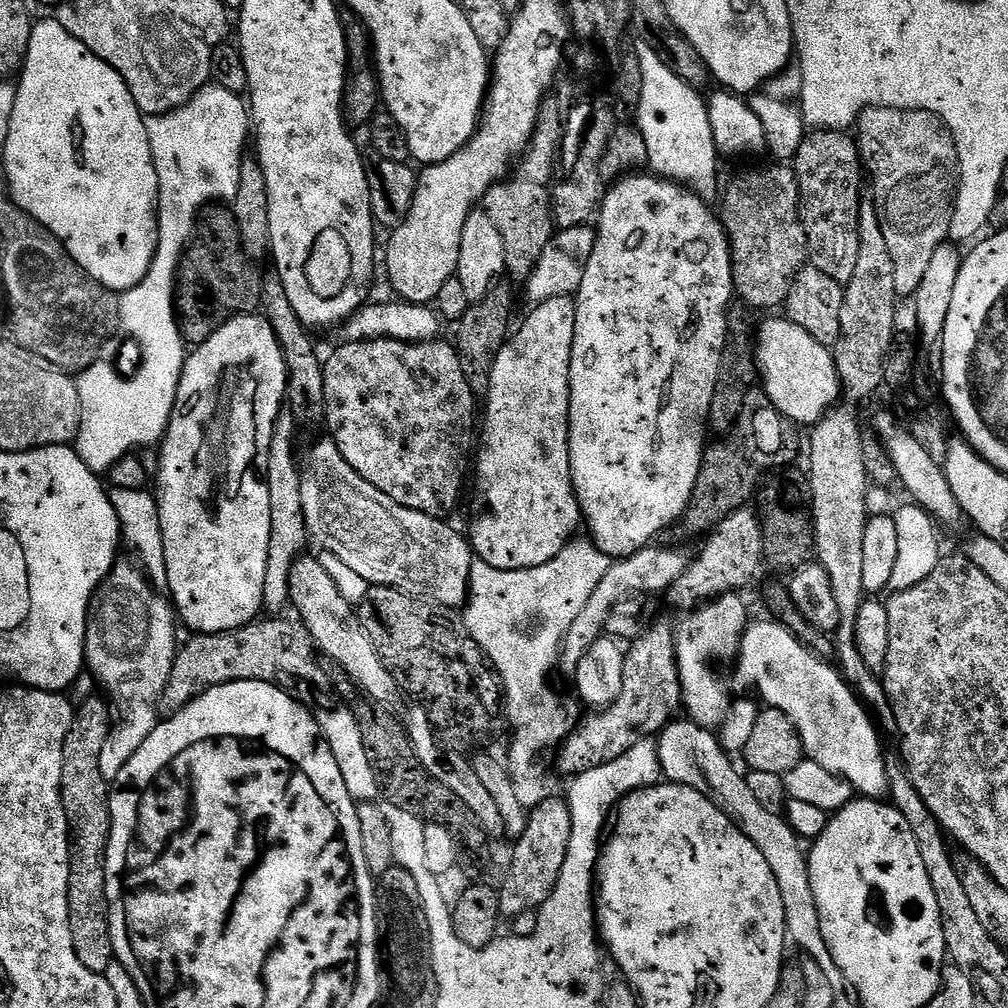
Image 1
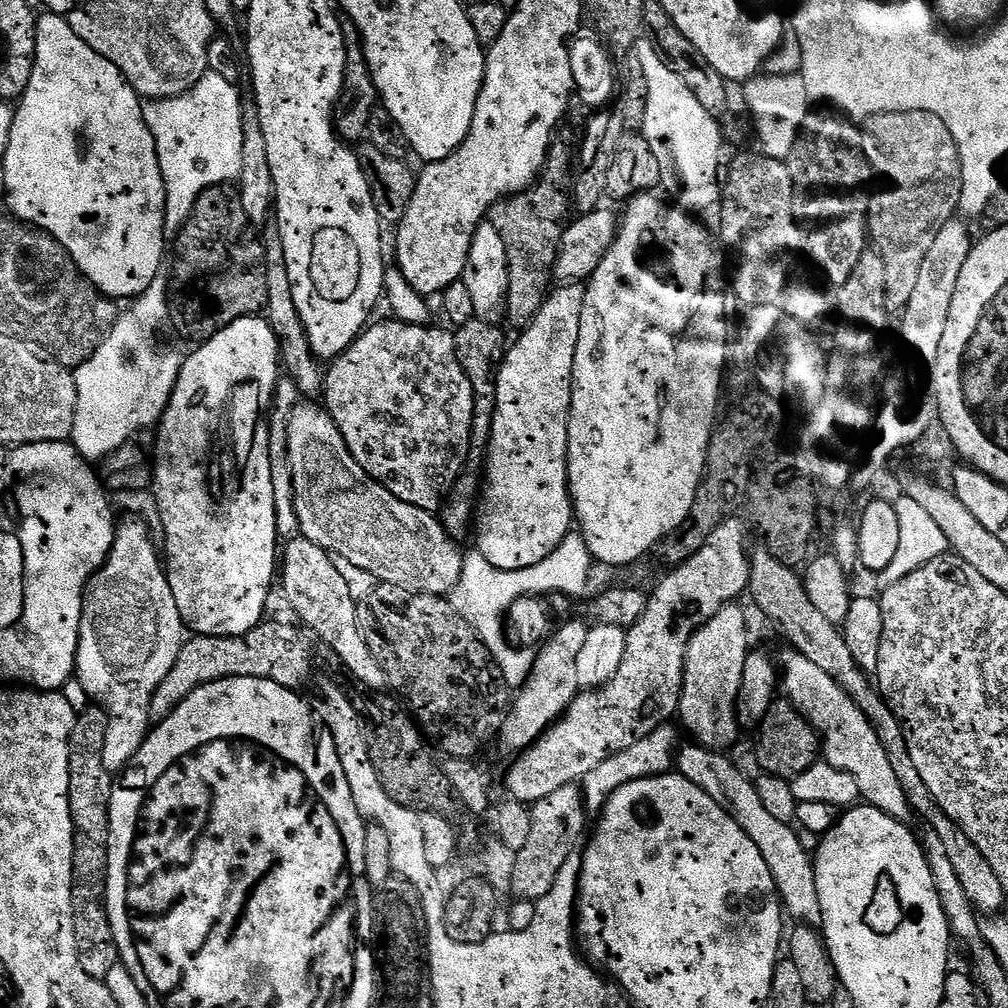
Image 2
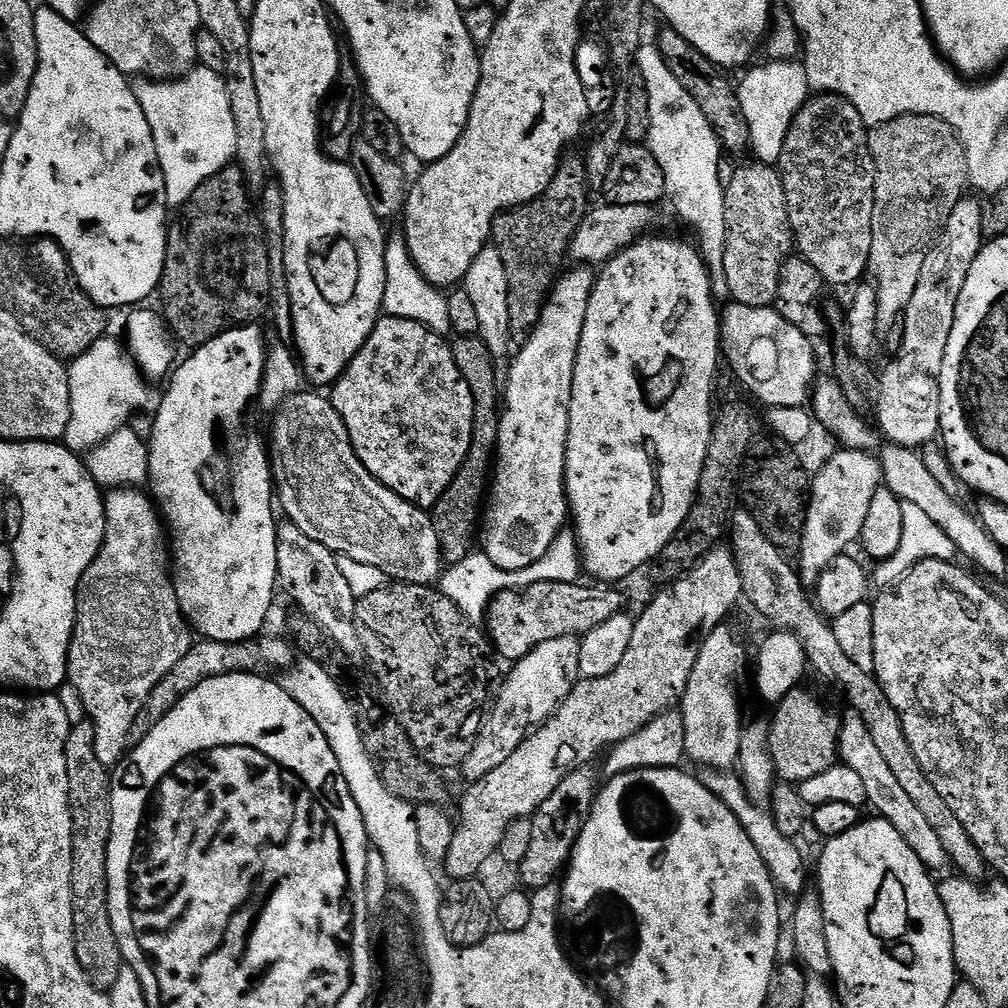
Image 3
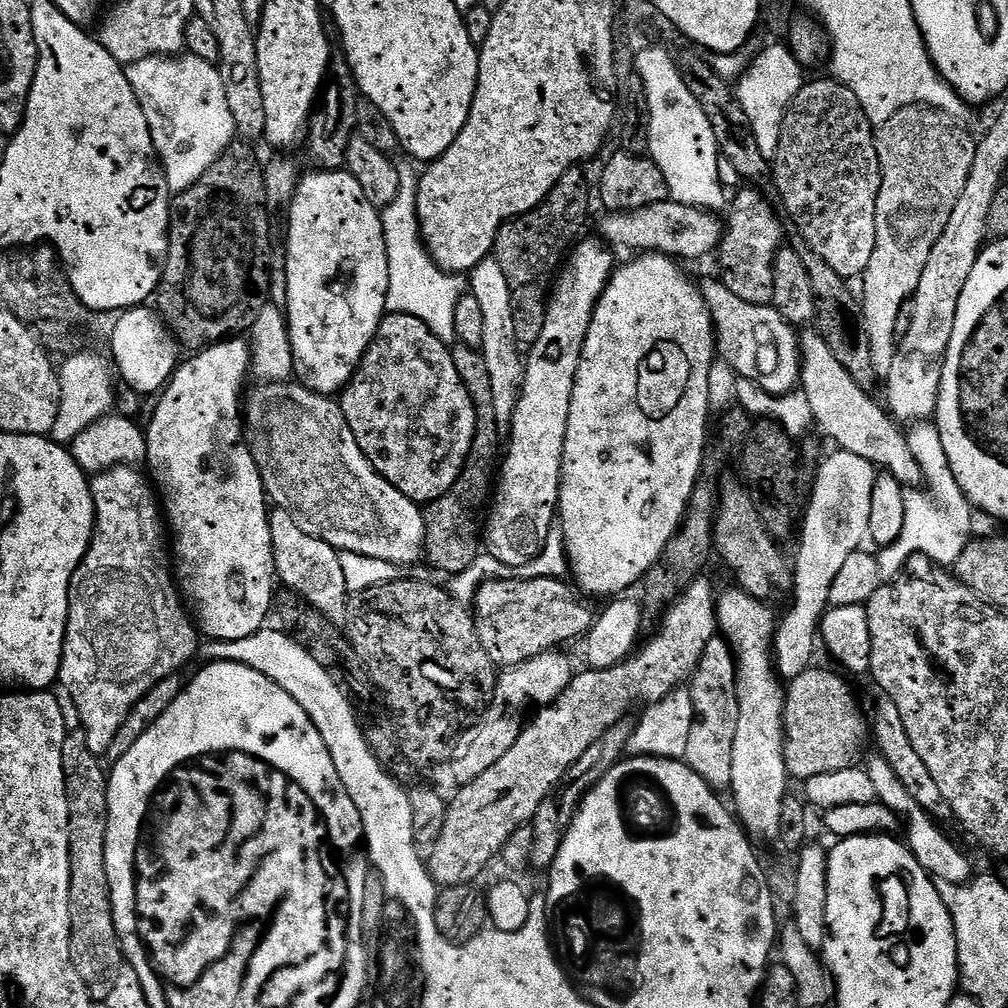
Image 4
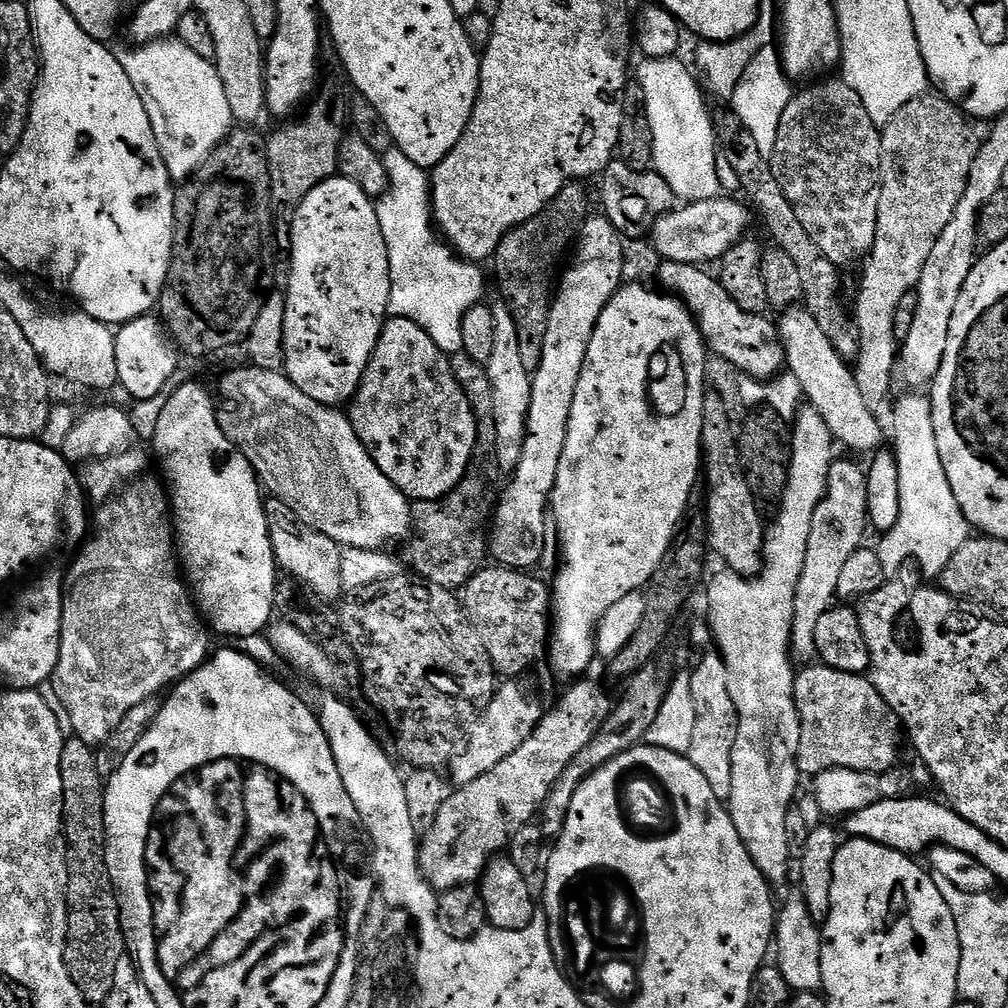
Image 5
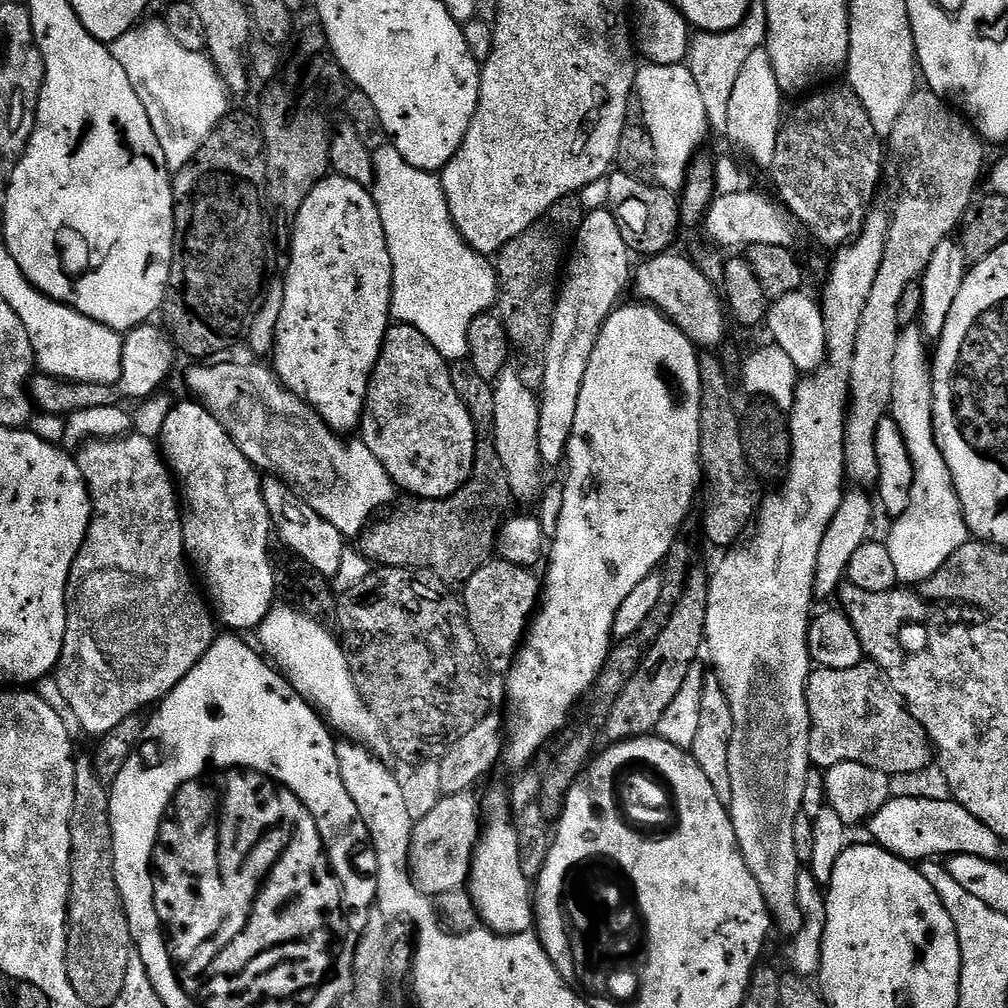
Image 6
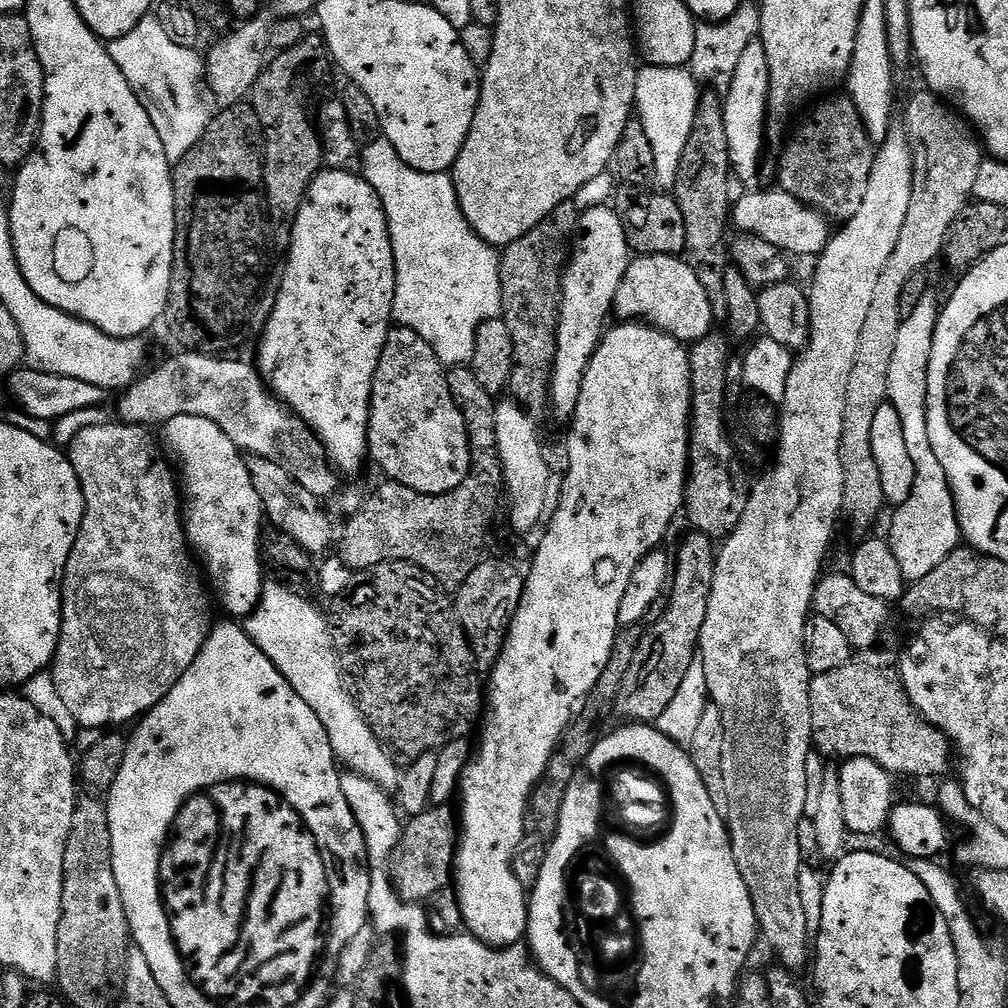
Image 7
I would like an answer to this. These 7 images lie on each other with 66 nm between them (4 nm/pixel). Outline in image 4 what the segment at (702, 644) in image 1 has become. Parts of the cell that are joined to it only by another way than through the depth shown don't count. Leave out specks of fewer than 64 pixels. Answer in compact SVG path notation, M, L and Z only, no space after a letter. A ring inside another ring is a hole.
M717 638L706 642L706 650L692 673L690 691L694 702L694 726L690 728L690 739L686 745L684 763L688 764L694 774L698 774L706 783L717 790L728 790L732 787L730 773L734 770L734 737L738 735L738 690L736 689L736 657L727 640Z

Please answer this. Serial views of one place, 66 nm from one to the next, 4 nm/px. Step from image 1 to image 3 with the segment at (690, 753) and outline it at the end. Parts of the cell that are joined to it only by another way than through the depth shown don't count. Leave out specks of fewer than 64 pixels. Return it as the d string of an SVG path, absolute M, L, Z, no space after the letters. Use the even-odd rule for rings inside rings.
M706 768L699 773L698 779L702 782L702 786L706 786L706 790L710 790L710 794L714 794L735 814L742 830L750 834L750 842L758 846L758 854L762 854L762 862L766 862L772 879L776 881L777 889L781 893L789 892L792 898L799 897L805 891L804 883L808 880L808 872L804 869L804 856L800 853L799 843L786 838L786 834L778 831L778 826L774 826L771 811L748 797L746 786L735 771Z

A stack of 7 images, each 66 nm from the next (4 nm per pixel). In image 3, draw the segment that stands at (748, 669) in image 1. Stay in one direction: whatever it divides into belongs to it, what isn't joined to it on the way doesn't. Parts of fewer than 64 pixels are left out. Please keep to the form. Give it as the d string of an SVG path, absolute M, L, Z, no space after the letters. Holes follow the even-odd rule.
M848 714L843 717L840 725L840 751L839 759L843 767L854 770L854 774L859 774L862 783L866 785L866 798L871 807L876 807L881 817L892 823L894 830L906 838L906 846L918 854L918 858L924 863L924 867L929 873L937 874L945 867L949 867L950 861L946 854L942 841L938 838L938 833L928 824L927 819L918 810L918 805L902 791L902 786L894 778L893 772L890 771L888 764L882 758L881 752L878 751L875 742L870 739L870 730L855 714Z

